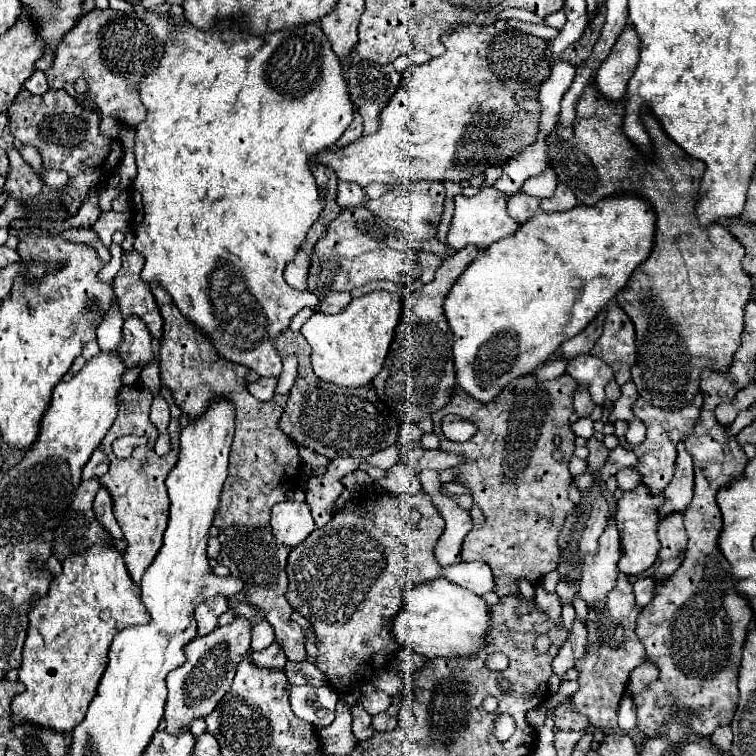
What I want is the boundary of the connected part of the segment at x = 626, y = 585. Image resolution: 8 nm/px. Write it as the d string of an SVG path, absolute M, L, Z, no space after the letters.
M620 573L618 585L608 593L606 603L600 603L600 607L590 607L588 613L588 655L576 663L576 669L580 671L578 683L580 689L572 695L572 705L578 713L586 715L592 723L592 727L612 733L616 731L616 711L618 703L622 699L622 693L628 683L628 675L634 667L638 667L644 661L644 647L640 639L636 637L636 617L640 613L640 607L634 603L632 583L630 579Z

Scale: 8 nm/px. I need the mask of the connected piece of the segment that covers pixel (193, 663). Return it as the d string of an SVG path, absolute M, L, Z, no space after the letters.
M234 617L230 625L216 627L212 633L204 637L194 637L184 647L186 661L180 667L176 667L166 679L168 699L166 699L164 721L170 735L182 735L192 727L194 719L204 719L216 709L220 699L230 691L238 663L250 651L250 633L252 633L252 623L248 619Z

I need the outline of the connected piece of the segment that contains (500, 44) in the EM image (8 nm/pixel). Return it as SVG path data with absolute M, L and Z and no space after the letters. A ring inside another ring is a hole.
M504 21L492 23L492 25L488 25L488 27L480 27L480 25L464 25L464 27L458 27L458 29L452 31L450 35L444 35L444 37L442 37L442 43L444 43L444 47L446 47L446 53L444 53L442 57L430 59L430 61L424 63L424 65L414 65L414 67L410 67L410 69L404 71L396 93L392 95L390 103L380 111L380 123L378 123L380 127L376 129L376 133L362 135L362 137L356 139L354 143L350 143L350 145L346 145L346 147L340 147L340 149L336 149L336 151L332 151L332 149L320 151L318 155L314 155L312 161L314 161L314 163L322 163L322 165L334 169L334 173L338 175L340 181L358 183L358 185L362 185L362 187L366 187L366 185L370 185L370 183L376 183L376 181L396 185L396 183L400 183L400 181L418 183L418 181L424 181L424 179L426 179L426 181L454 181L454 183L464 183L464 181L470 179L472 175L482 173L482 171L476 171L476 163L480 163L480 165L484 163L484 165L486 165L486 163L494 163L494 159L496 159L496 163L502 165L506 159L514 157L514 155L518 153L518 149L522 149L524 145L530 145L530 143L536 139L536 133L538 133L540 103L538 103L538 101L522 101L522 103L516 103L516 101L514 101L514 89L520 87L520 85L522 85L522 87L530 87L532 83L538 85L538 83L542 83L542 81L550 75L550 69L548 69L546 59L544 59L544 55L546 55L546 45L548 45L548 43L546 43L544 39L540 39L540 37L534 37L534 35L528 35L528 33L522 33L522 31L516 31L516 29L510 29L510 27L506 27ZM474 103L480 103L480 105L482 105L478 113L470 113L470 105L474 105Z

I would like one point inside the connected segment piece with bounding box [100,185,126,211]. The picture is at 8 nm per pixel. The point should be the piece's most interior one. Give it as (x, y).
(109, 194)

